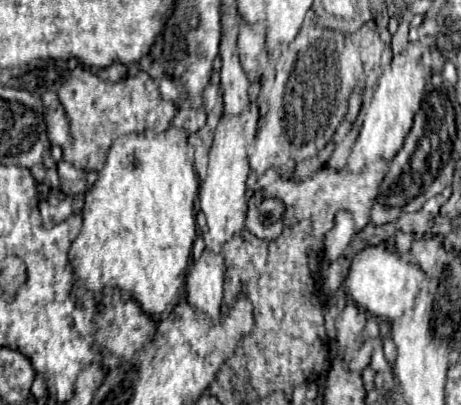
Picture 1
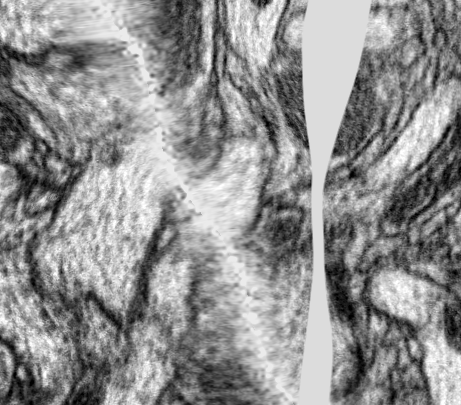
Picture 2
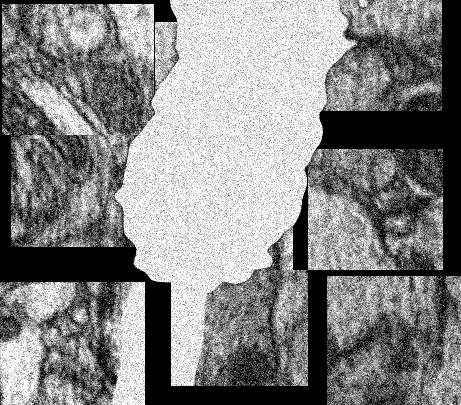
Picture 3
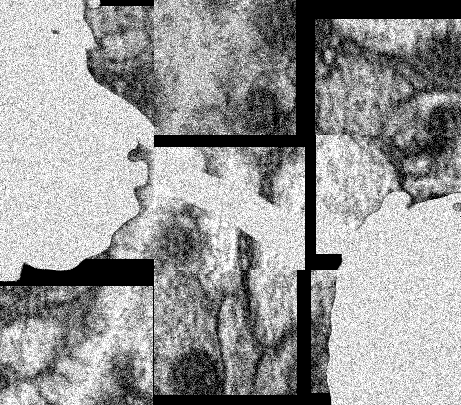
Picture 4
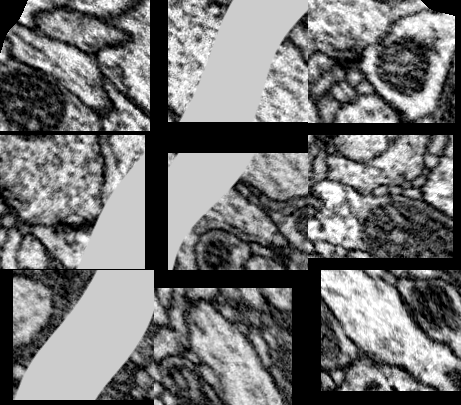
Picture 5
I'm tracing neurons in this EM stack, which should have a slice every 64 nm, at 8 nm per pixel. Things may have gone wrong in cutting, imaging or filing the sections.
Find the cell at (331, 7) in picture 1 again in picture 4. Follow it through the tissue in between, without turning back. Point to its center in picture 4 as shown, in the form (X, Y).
(125, 46)

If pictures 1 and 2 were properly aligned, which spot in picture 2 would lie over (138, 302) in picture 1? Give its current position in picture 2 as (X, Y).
(98, 299)

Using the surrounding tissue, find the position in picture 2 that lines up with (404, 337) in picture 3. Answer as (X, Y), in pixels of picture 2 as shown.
(76, 311)

